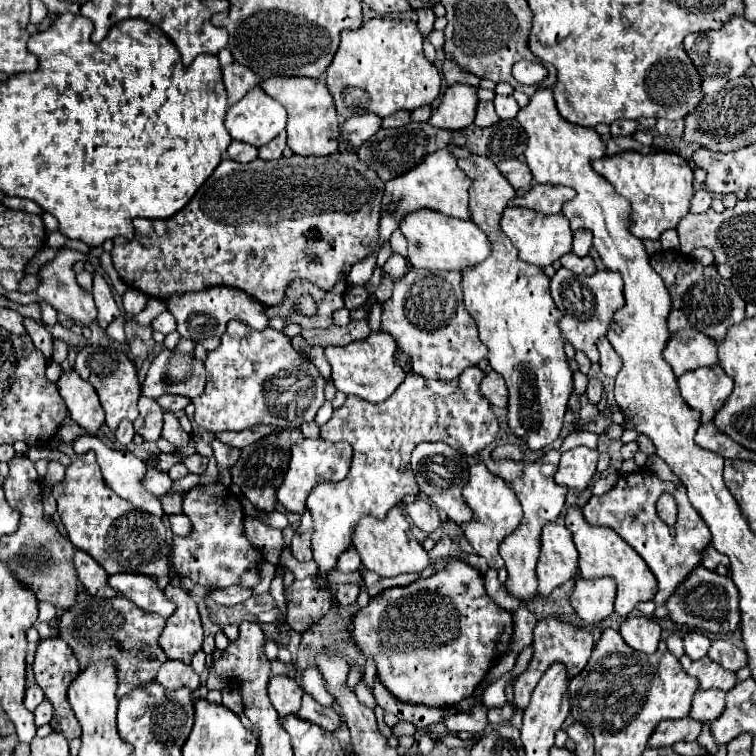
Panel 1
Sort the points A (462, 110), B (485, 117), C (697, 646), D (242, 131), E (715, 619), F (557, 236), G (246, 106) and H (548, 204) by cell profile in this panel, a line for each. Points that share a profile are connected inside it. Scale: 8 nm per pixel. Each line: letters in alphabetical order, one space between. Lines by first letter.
A
B
C
D G
E
F
H

